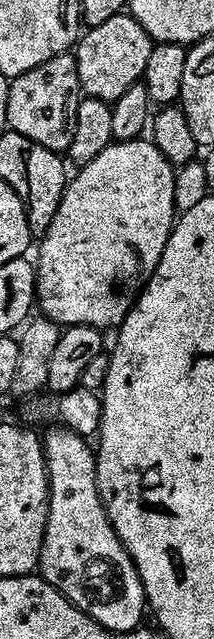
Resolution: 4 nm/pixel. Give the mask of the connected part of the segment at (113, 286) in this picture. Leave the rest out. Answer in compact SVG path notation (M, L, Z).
M137 139L135 141L112 141L100 154L85 165L75 170L74 176L64 187L64 194L58 203L58 211L50 223L50 227L39 238L40 258L35 258L36 267L36 305L39 312L49 317L54 324L61 327L69 325L93 325L95 329L108 331L108 328L118 327L124 322L124 316L132 310L136 298L145 283L152 278L152 272L158 267L158 259L162 259L162 251L166 247L166 239L172 234L172 226L178 216L174 203L174 185L177 170L158 151L158 147L151 139Z

